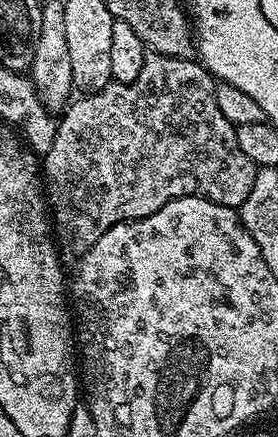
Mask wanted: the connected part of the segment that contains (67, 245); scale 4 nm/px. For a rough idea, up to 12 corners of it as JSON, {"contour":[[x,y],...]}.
{"contour":[[201,61],[75,97],[40,174],[58,253],[255,167]]}

